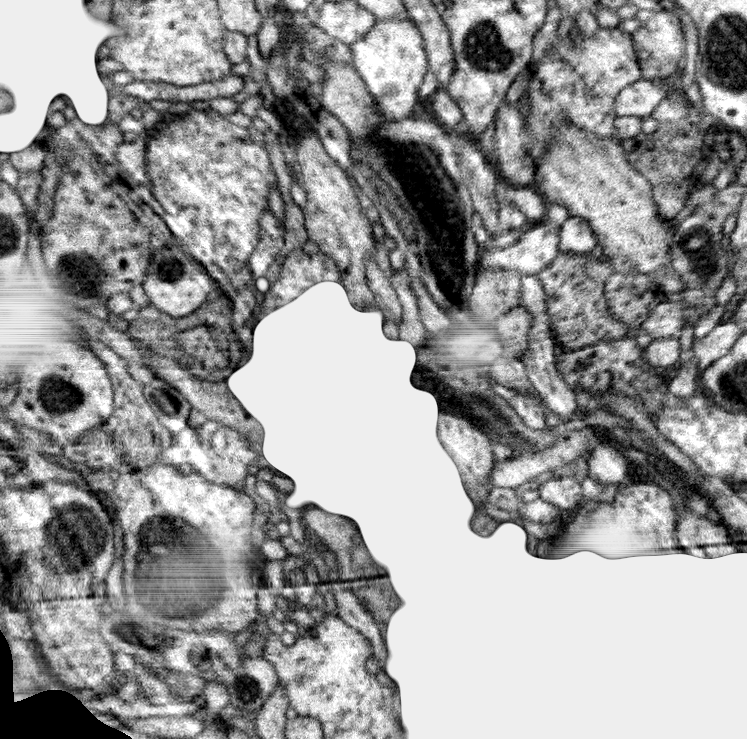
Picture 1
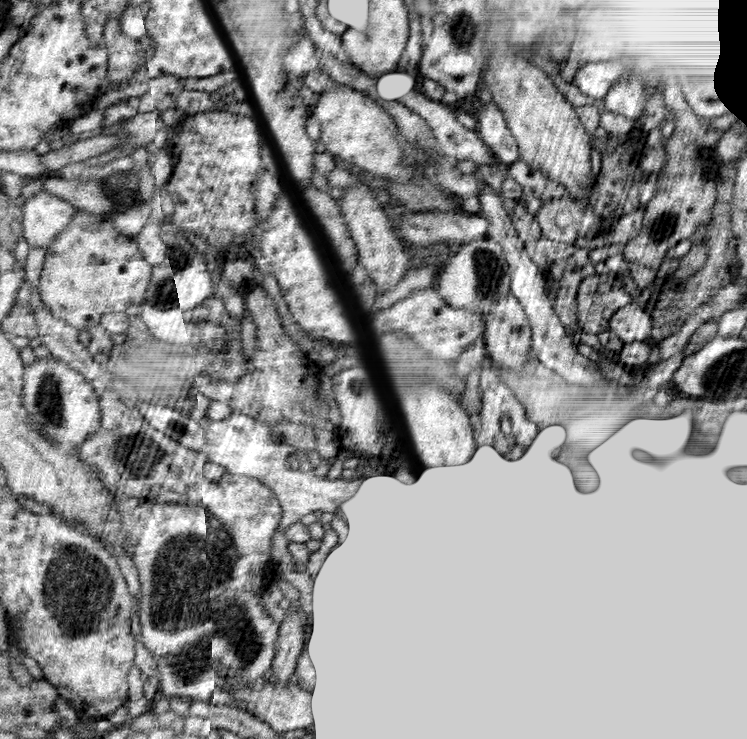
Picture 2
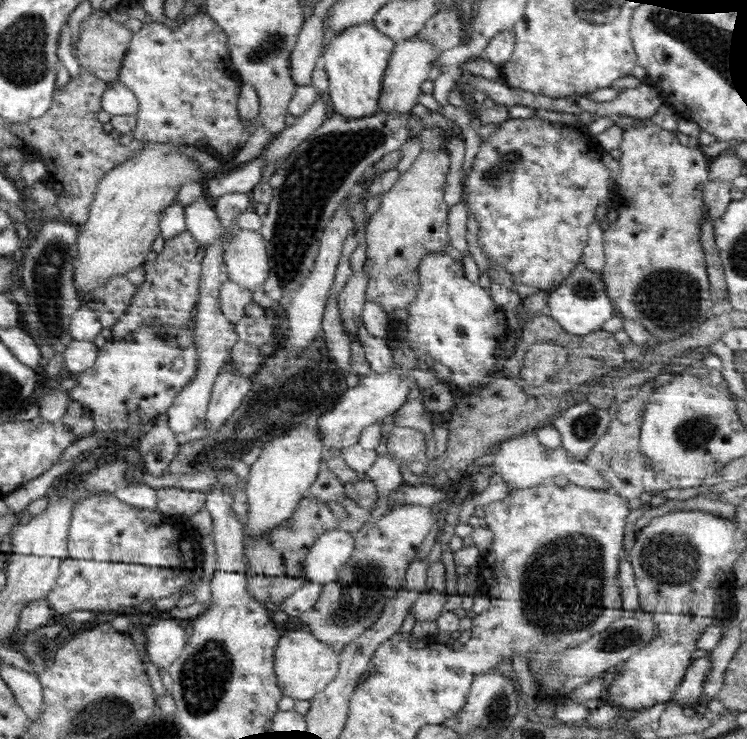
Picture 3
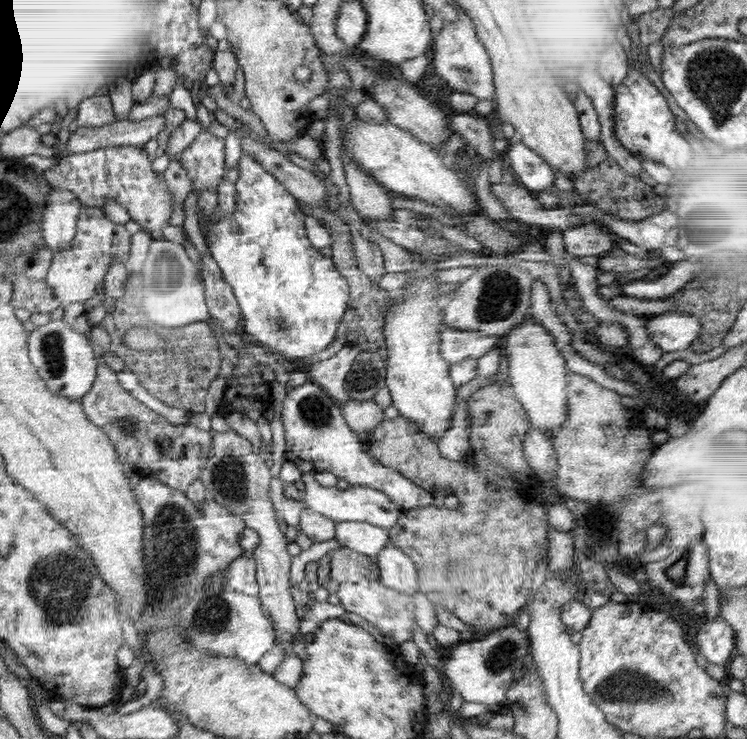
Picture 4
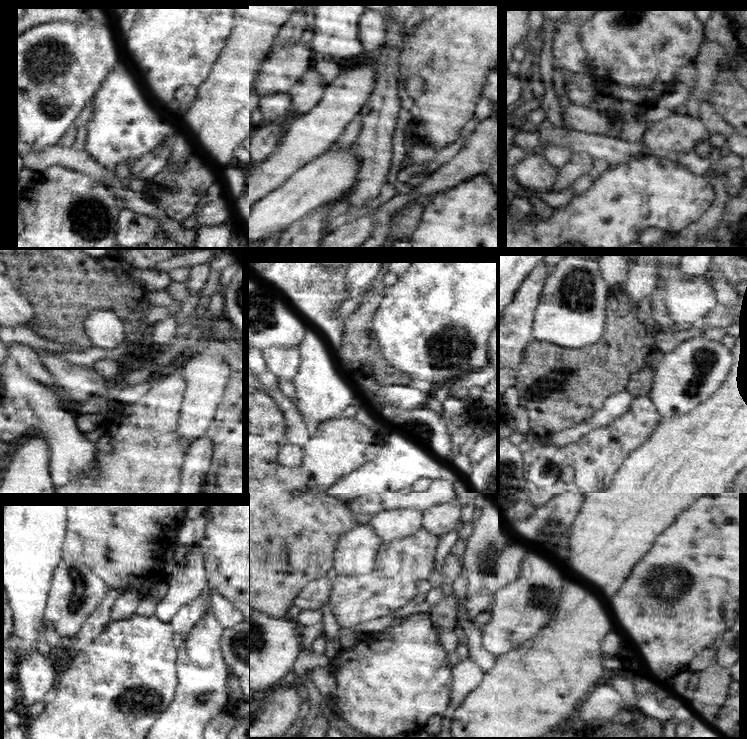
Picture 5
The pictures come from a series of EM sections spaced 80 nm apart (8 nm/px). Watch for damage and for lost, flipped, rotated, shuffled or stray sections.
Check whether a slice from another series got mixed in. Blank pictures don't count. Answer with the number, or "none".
none

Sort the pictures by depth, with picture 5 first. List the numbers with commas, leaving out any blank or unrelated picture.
5, 4, 2, 1, 3

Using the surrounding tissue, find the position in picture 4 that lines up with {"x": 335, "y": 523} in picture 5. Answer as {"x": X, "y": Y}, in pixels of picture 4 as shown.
{"x": 413, "y": 537}

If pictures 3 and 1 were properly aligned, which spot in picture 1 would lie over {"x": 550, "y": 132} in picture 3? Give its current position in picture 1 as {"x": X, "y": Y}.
{"x": 191, "y": 121}

